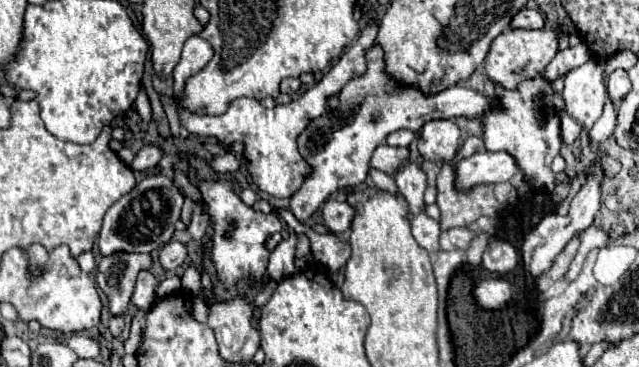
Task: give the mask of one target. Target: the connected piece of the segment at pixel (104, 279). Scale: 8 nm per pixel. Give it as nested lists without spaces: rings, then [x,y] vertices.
[[[116,253],[114,257],[104,257],[98,263],[96,281],[102,293],[108,297],[110,317],[124,315],[134,291],[136,275],[152,265],[148,253]]]

